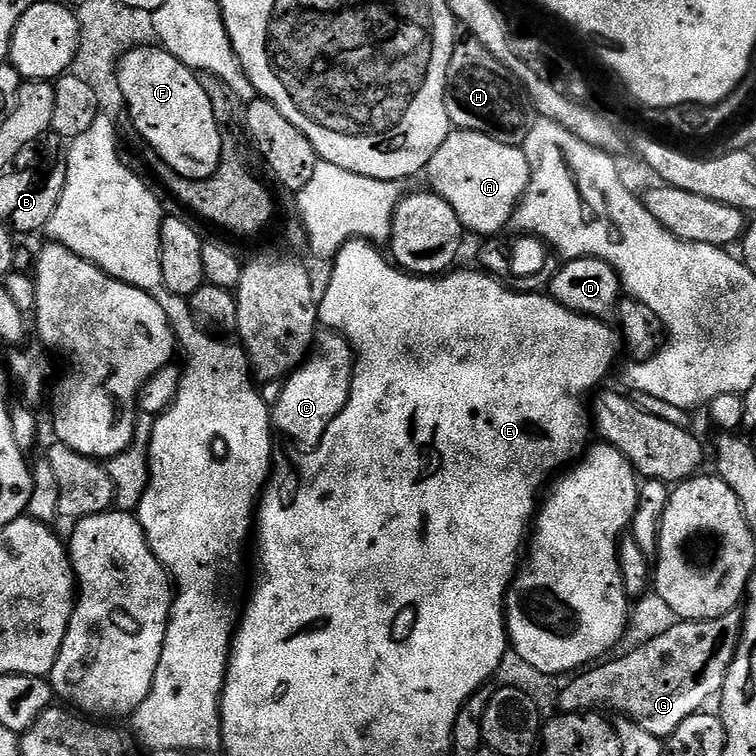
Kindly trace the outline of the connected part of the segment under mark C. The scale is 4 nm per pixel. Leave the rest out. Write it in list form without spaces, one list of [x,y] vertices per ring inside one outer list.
[[[319,329],[313,340],[313,352],[285,381],[278,402],[271,407],[273,427],[304,445],[302,447],[315,448],[334,418],[345,408],[352,392],[354,372],[355,352],[349,341],[332,329]]]

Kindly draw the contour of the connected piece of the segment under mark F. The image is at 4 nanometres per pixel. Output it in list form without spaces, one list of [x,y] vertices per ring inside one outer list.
[[[149,46],[126,52],[116,66],[116,74],[126,115],[132,119],[137,134],[160,155],[159,159],[180,176],[191,180],[205,180],[213,176],[218,170],[221,158],[226,154],[223,136],[225,133],[215,120],[214,108],[206,91],[199,85],[197,73],[187,68],[178,58],[174,58],[174,54],[165,52],[163,47]]]

